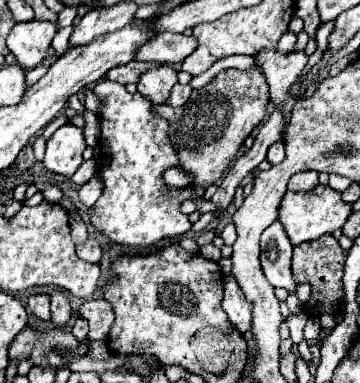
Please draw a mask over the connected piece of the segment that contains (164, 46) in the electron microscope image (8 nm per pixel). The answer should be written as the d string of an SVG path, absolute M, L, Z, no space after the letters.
M159 33L151 43L139 47L139 61L161 61L179 65L191 51L197 49L197 39L183 33Z

